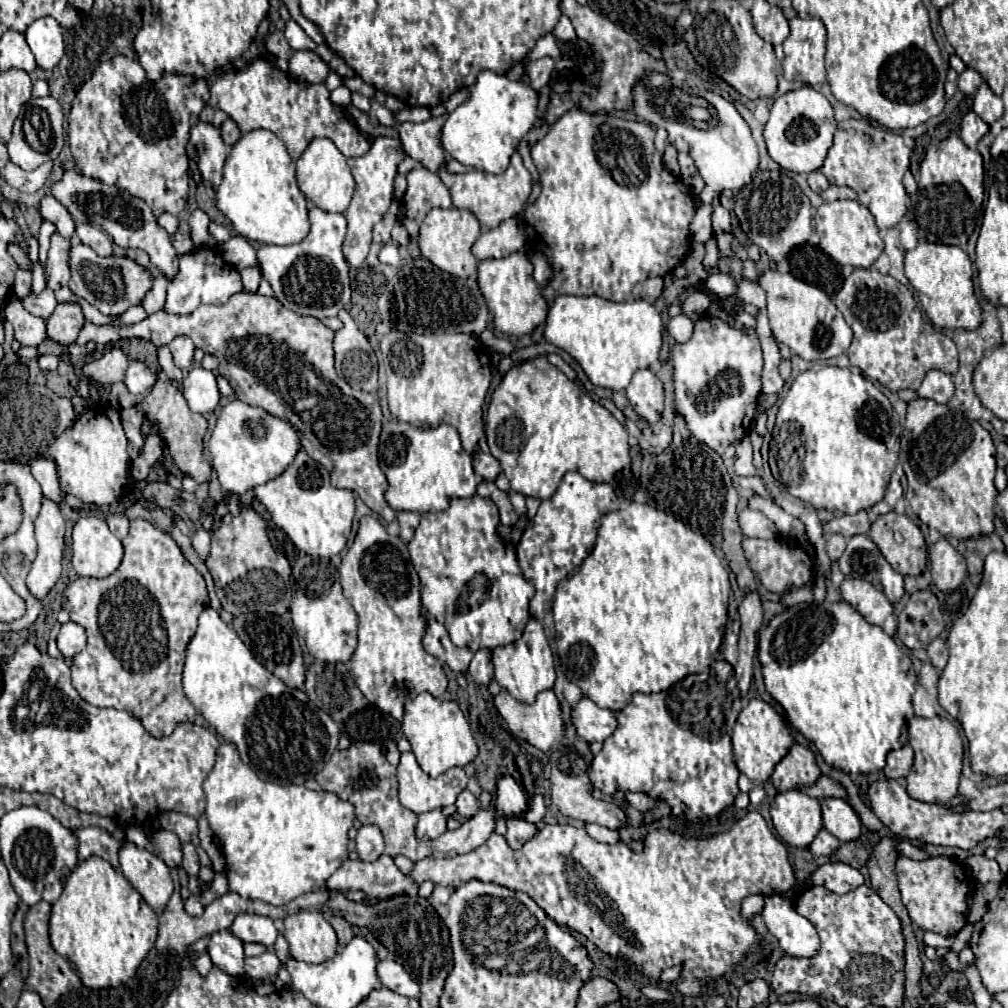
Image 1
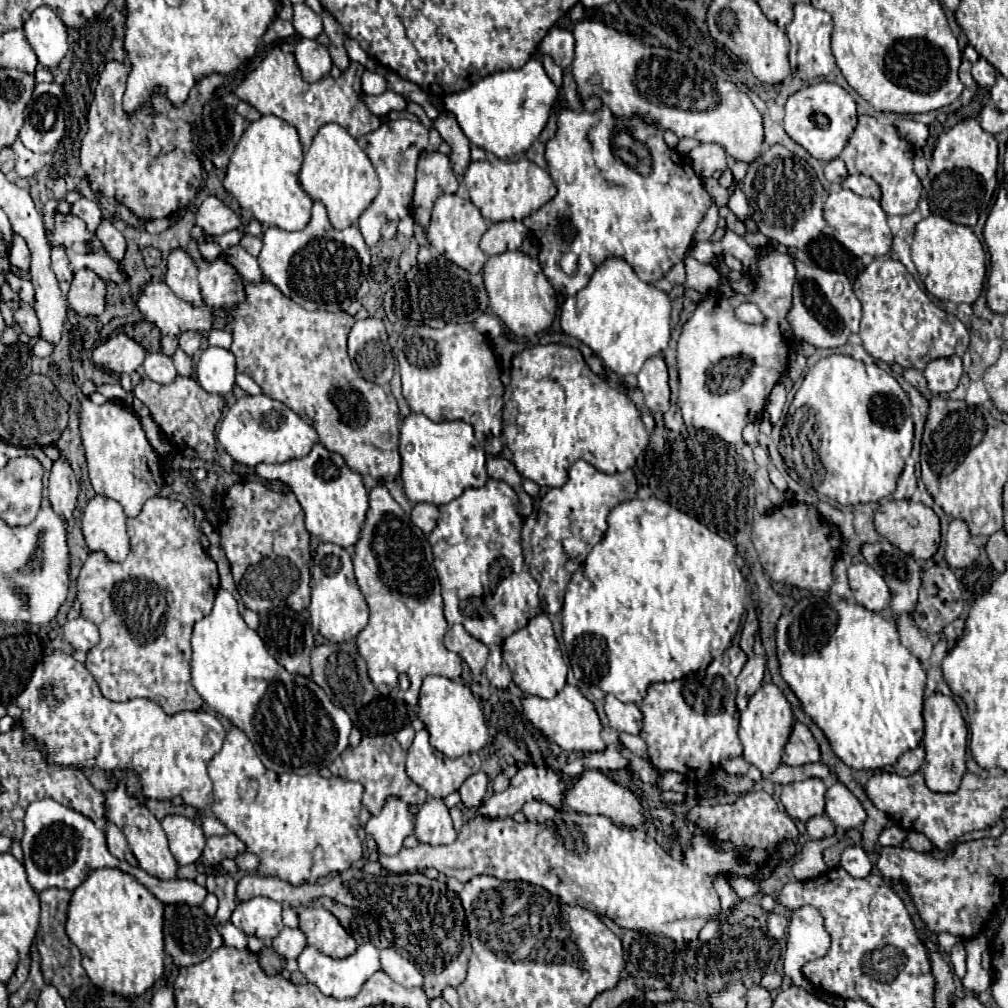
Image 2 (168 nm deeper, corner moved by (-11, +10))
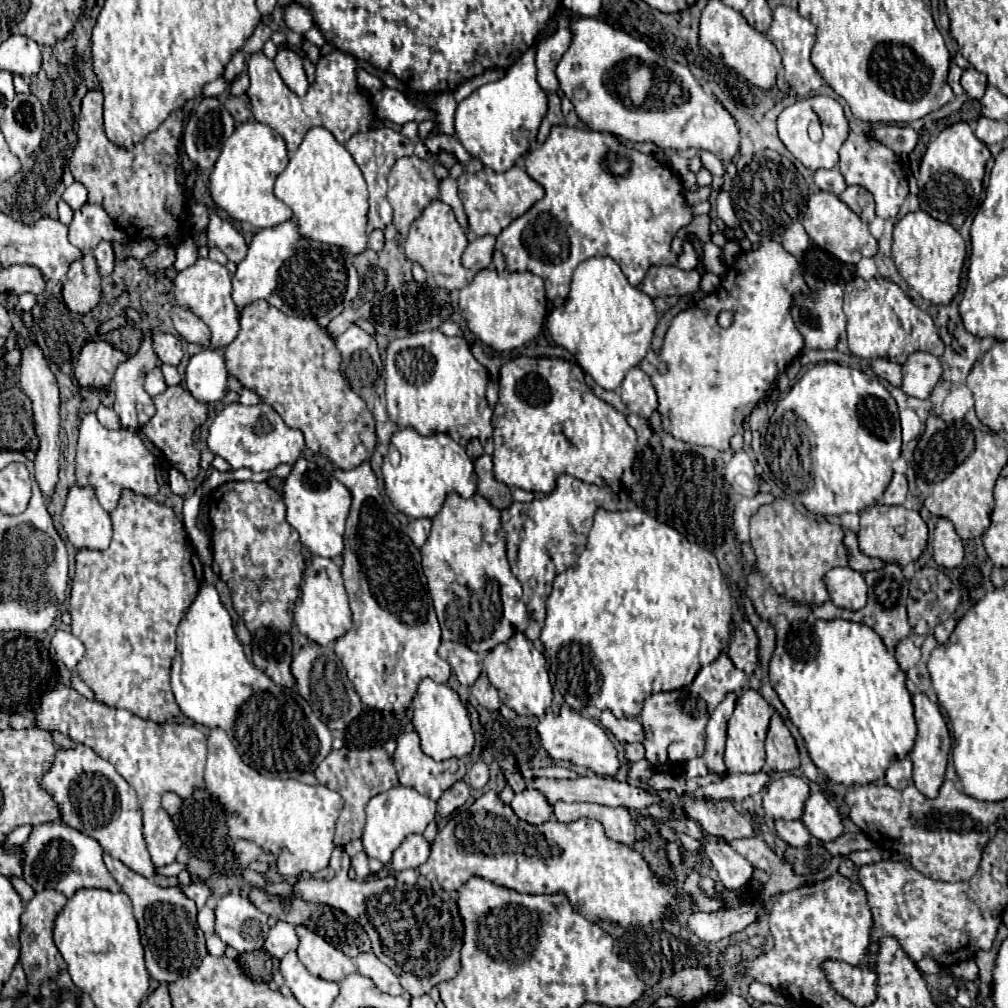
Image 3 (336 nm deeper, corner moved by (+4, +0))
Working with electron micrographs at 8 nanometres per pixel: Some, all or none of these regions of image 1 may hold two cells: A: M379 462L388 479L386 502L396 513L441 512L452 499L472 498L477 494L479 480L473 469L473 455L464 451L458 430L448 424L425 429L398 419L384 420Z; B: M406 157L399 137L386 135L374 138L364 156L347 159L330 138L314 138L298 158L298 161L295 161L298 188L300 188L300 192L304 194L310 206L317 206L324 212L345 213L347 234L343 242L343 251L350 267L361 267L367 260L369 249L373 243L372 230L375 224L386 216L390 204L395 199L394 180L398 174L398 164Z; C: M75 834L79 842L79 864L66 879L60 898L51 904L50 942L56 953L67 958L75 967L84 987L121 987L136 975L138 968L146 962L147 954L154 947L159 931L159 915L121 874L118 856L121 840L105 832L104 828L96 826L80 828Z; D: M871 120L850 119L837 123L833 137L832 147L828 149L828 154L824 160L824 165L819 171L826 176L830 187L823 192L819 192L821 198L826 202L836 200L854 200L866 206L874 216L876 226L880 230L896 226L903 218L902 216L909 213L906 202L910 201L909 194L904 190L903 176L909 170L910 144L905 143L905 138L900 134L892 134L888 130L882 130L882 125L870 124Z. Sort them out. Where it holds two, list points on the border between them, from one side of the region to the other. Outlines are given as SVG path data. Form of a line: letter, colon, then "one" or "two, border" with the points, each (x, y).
A: one
B: two, border (347, 159), (346, 163), (353, 176), (354, 189), (345, 213)
C: two, border (79, 861), (92, 855), (97, 855), (119, 870)
D: two, border (830, 185), (841, 186), (845, 184), (849, 186), (855, 192), (857, 200)

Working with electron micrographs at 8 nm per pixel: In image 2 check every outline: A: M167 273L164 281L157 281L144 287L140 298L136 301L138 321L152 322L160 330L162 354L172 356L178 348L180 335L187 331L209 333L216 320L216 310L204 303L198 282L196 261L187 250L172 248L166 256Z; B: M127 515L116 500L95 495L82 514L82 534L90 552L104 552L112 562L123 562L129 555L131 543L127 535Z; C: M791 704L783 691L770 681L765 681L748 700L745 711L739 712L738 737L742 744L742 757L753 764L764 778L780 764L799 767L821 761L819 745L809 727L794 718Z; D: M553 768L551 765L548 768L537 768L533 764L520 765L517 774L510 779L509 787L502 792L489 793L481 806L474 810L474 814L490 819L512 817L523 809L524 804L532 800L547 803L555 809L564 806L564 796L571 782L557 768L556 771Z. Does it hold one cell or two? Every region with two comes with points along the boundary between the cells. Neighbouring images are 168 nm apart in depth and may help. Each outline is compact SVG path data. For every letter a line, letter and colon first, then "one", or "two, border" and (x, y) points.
A: two, border (164, 281), (173, 292), (183, 299), (196, 305), (203, 303)
B: one
C: two, border (795, 720), (782, 751), (782, 763)
D: one

